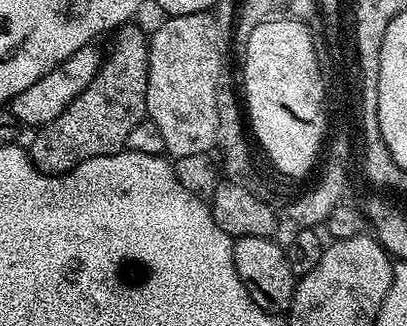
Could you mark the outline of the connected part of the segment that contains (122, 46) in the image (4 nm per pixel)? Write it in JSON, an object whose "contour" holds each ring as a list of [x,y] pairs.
{"contour":[[[128,22],[114,33],[111,53],[103,60],[103,65],[95,72],[95,77],[87,80],[85,90],[69,102],[69,106],[53,122],[44,124],[34,133],[35,141],[29,144],[29,155],[40,172],[58,174],[72,172],[81,162],[89,158],[112,156],[127,148],[127,139],[133,126],[144,120],[147,114],[147,75],[149,74],[149,36],[145,31]]]}

